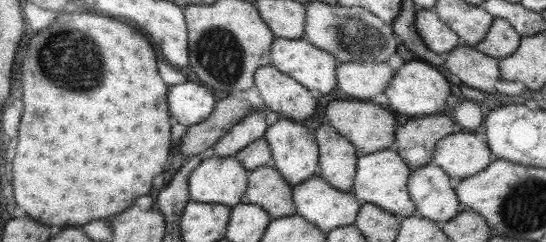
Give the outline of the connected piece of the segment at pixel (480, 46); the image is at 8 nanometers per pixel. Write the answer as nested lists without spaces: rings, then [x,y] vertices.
[[[493,18],[484,39],[474,44],[473,48],[484,55],[503,58],[516,50],[520,38],[521,35],[518,35],[507,21]]]

